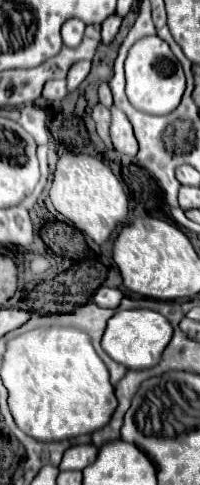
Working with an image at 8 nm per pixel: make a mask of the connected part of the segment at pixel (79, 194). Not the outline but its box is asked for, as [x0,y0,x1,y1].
[51,153,127,243]

